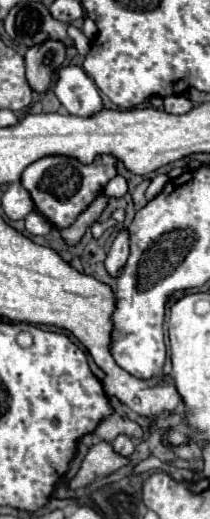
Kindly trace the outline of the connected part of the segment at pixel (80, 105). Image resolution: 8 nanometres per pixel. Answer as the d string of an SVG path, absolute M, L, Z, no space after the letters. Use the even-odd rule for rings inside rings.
M68 65L60 69L54 93L72 115L88 117L102 109L102 99L96 85L78 65Z

